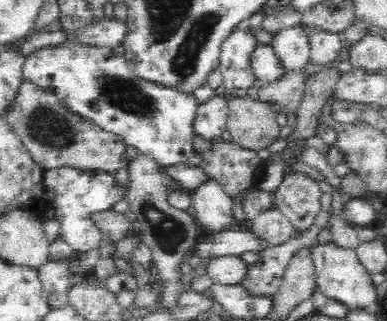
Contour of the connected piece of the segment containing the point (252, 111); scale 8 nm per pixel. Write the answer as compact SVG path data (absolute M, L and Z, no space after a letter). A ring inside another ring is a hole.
M249 96L234 97L230 103L226 131L231 134L232 143L258 152L280 137L281 127L275 120L277 113L267 103L253 101Z

